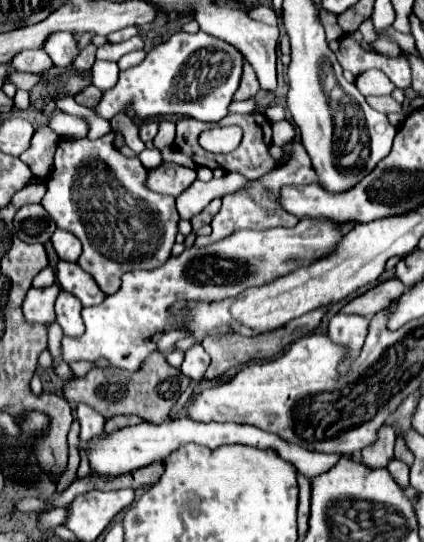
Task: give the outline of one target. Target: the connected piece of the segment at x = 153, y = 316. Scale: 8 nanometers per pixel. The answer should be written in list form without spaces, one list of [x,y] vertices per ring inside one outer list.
[[[301,219],[291,229],[239,231],[205,247],[187,247],[179,257],[171,257],[153,271],[129,271],[123,275],[125,281],[115,295],[105,297],[101,305],[83,309],[87,331],[79,339],[63,337],[63,361],[87,359],[95,363],[103,357],[111,367],[139,371],[143,361],[157,349],[157,341],[171,331],[169,311],[175,303],[211,303],[237,297],[255,285],[271,283],[275,277],[285,277],[295,269],[313,265],[319,257],[331,255],[341,239],[341,223],[333,219]]]

